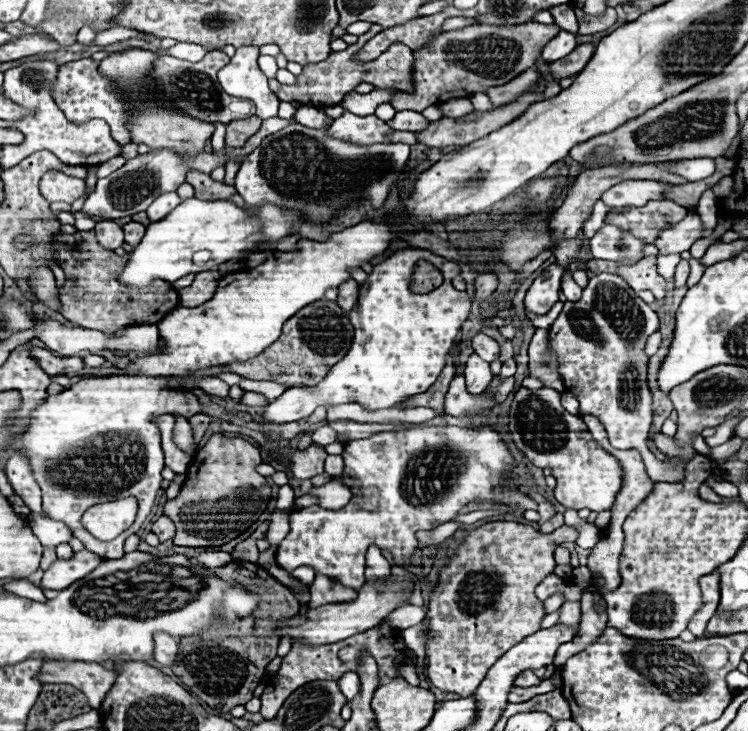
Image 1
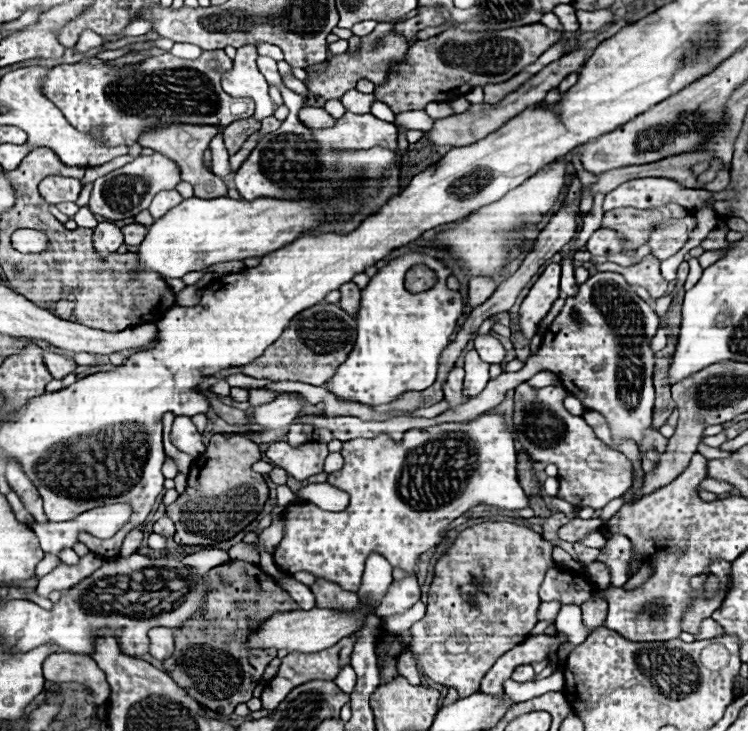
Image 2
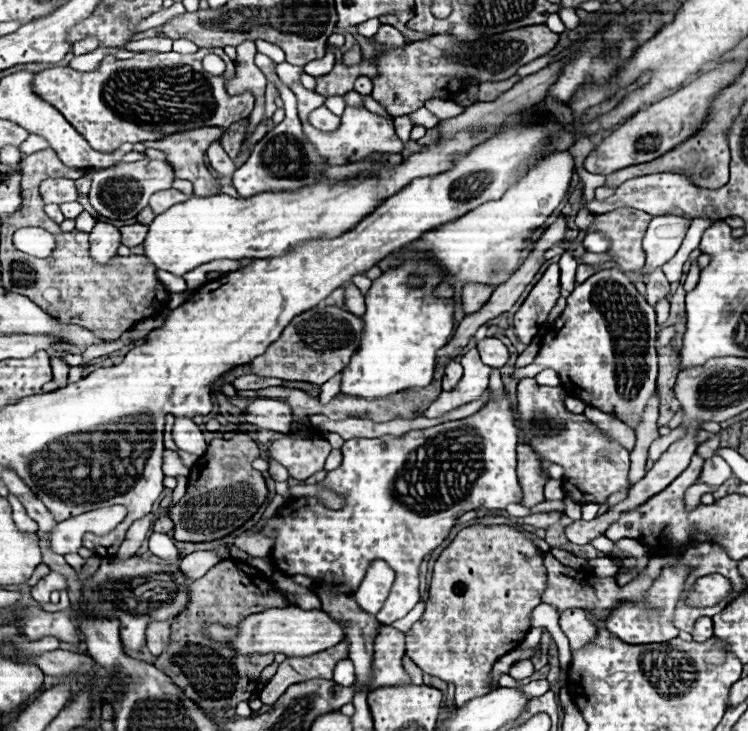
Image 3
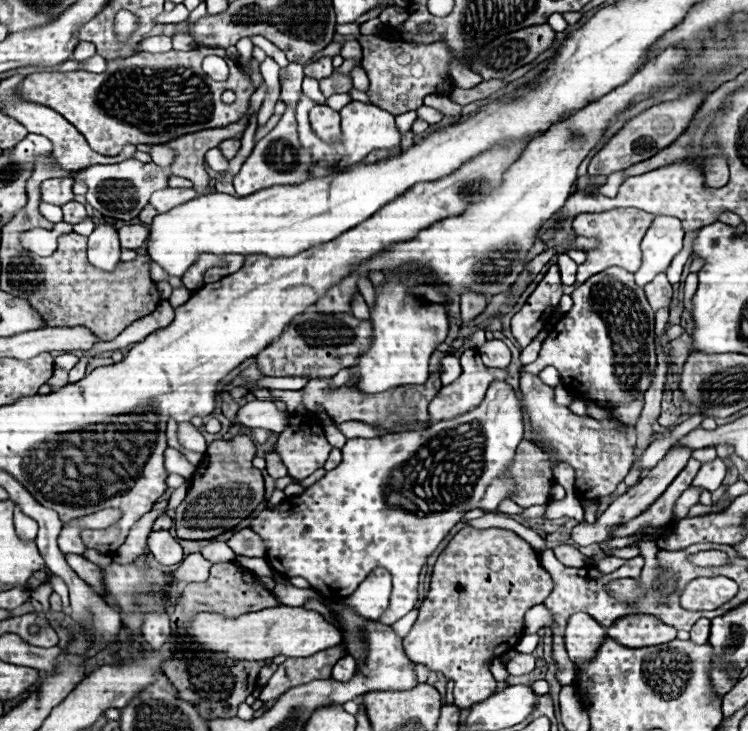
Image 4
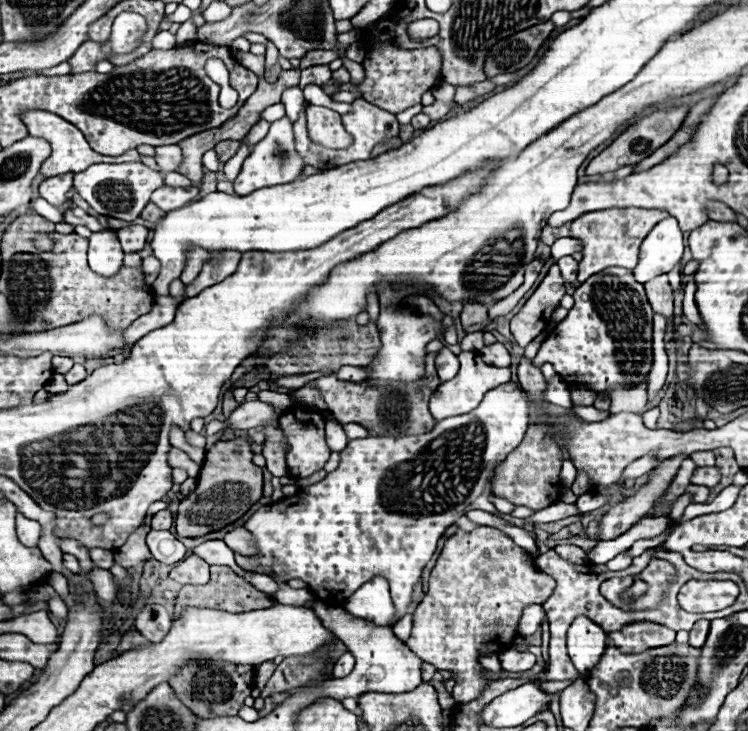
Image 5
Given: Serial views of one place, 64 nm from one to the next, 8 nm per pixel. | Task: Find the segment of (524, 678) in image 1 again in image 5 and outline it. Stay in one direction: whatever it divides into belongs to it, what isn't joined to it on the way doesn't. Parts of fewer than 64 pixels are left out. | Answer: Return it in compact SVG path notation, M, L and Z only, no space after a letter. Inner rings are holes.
M506 650L500 656L500 664L508 672L524 672L524 670L530 670L536 664L536 656L530 654L530 652L514 652L514 650L508 652Z

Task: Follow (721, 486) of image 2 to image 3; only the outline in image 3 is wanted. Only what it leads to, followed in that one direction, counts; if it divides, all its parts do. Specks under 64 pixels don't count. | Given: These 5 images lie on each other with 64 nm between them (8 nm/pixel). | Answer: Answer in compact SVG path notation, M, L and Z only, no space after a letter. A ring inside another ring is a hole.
M694 484L694 486L690 486L690 488L686 490L686 494L684 494L686 510L692 510L692 508L698 504L700 496L702 496L702 494L706 494L706 492L712 492L712 488L710 488L710 486L706 486L706 484Z

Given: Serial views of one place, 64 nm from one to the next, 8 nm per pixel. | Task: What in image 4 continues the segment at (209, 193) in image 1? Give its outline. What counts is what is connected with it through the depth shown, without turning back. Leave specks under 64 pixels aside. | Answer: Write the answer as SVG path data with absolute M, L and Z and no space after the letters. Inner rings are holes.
M262 82L260 88L256 88L256 92L254 92L252 98L250 98L248 112L246 112L240 120L236 120L234 124L228 124L228 126L224 126L224 128L206 130L206 132L194 132L194 134L190 134L190 136L180 136L178 140L172 140L168 146L178 152L178 156L176 156L174 164L172 164L172 174L178 174L178 176L182 176L182 178L192 180L192 182L194 182L194 190L196 190L198 194L204 194L204 192L206 192L206 186L208 186L208 174L206 174L206 168L204 168L204 154L206 154L210 148L216 148L216 146L218 146L222 140L226 140L226 138L238 138L238 140L240 140L242 134L244 134L244 130L246 130L246 126L248 126L248 122L250 122L250 118L252 118L252 114L256 114L256 112L262 108L262 102L266 100L266 92L268 92L268 86Z

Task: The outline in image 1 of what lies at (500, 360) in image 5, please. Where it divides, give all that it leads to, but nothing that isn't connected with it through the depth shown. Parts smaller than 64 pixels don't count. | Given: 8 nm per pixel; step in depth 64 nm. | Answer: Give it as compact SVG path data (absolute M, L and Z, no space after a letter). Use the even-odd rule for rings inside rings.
M482 332L472 338L472 348L474 348L474 352L476 352L482 360L486 360L486 362L494 362L494 360L498 360L498 356L500 356L500 346L498 346L498 342L492 340L490 336L482 334Z

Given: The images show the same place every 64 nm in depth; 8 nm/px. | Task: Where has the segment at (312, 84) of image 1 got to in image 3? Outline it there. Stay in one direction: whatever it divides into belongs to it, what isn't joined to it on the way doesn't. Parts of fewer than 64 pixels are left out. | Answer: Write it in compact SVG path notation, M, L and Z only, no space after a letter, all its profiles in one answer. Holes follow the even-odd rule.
M382 24L380 30L378 30L378 34L374 36L374 40L380 42L380 44L384 44L384 46L388 46L388 48L400 48L400 46L406 44L404 36L394 26L390 26L390 24ZM362 60L360 64L356 66L344 66L342 62L334 64L332 72L326 74L326 76L318 76L316 78L316 92L322 94L322 96L342 96L346 92L350 92L354 88L354 80L360 76L370 76L374 78L376 76L376 68L374 68L374 62L366 62Z

